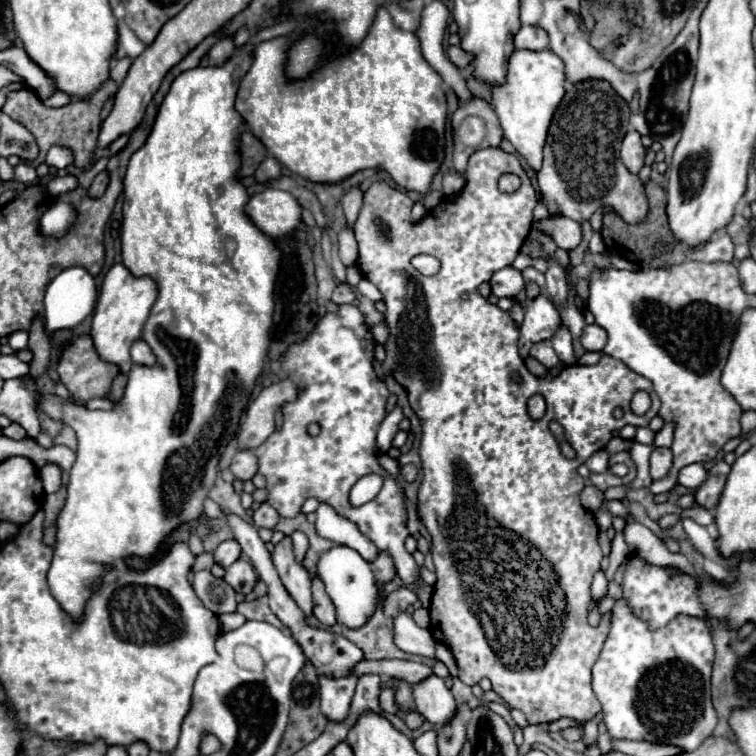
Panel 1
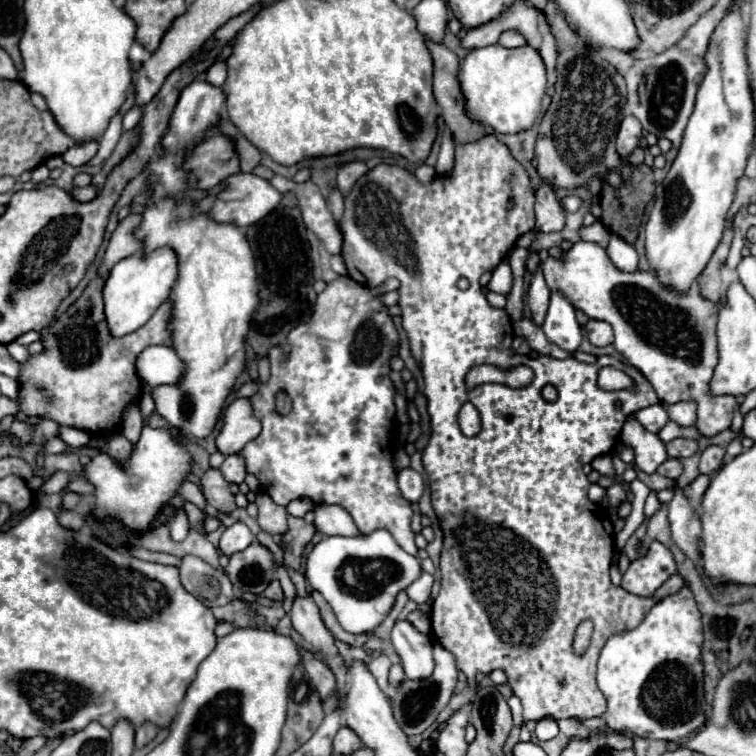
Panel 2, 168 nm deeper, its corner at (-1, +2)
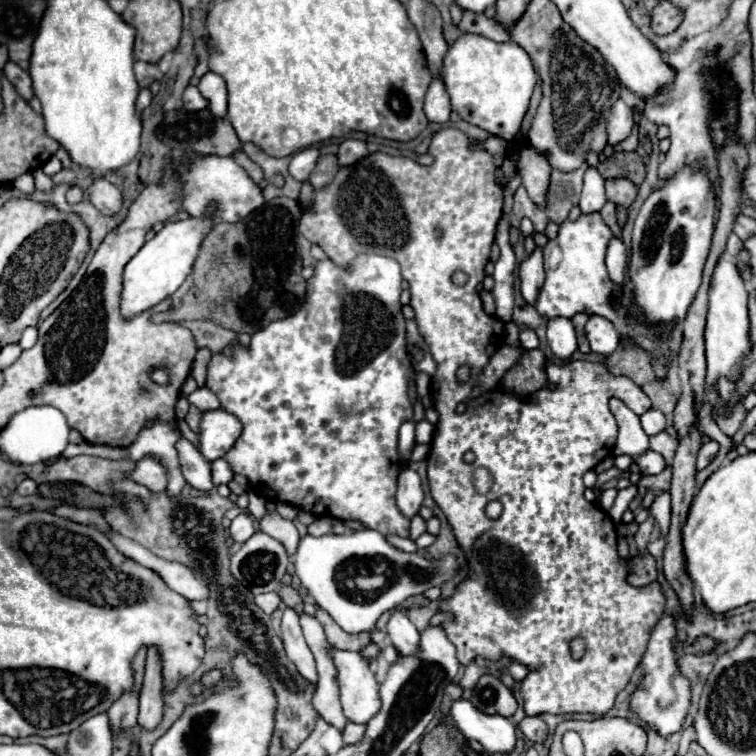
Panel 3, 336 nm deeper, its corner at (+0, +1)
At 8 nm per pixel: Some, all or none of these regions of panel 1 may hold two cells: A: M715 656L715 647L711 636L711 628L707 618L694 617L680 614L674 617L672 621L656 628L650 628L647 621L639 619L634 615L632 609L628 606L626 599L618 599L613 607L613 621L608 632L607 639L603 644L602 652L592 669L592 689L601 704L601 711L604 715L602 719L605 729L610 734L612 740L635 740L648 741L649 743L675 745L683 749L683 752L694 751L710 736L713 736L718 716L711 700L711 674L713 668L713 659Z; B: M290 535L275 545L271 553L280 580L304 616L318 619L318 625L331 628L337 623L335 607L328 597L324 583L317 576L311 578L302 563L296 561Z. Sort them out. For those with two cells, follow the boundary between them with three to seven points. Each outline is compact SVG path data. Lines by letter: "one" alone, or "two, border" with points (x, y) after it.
A: one
B: two, border (311, 578), (312, 598), (312, 618)

